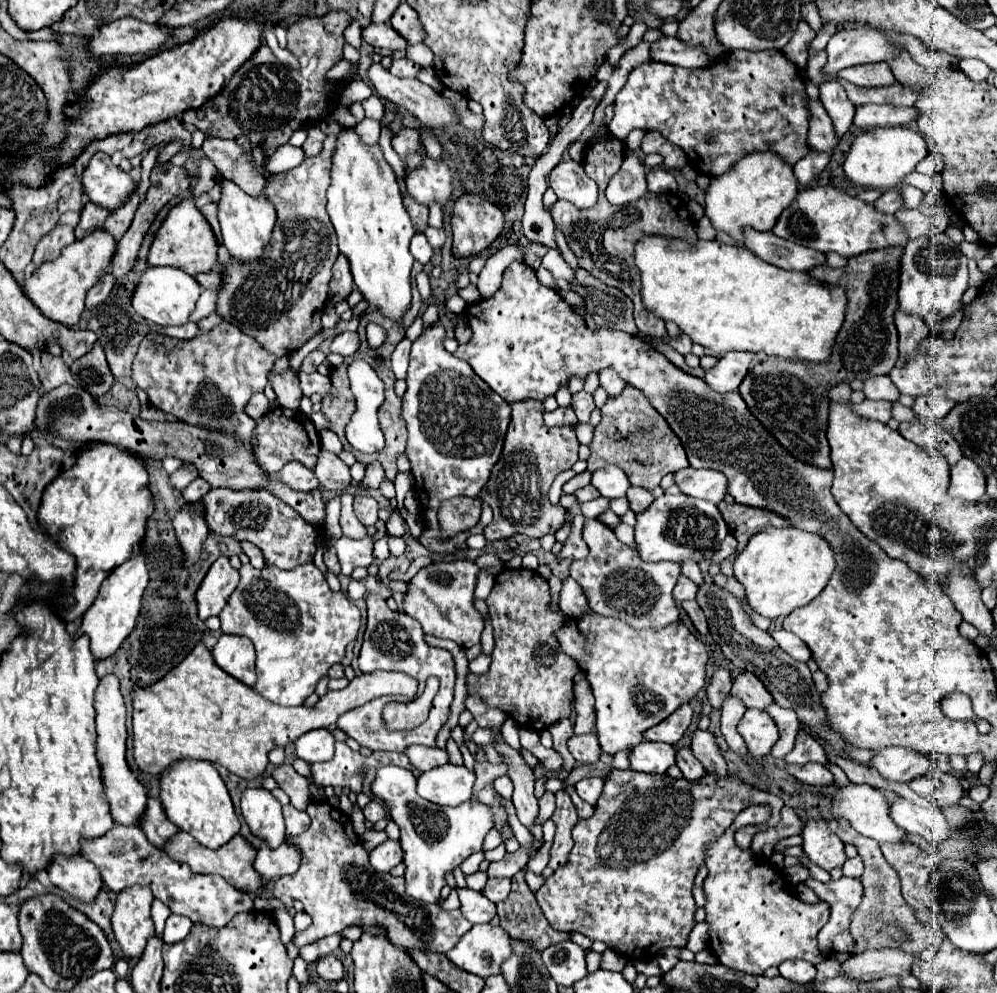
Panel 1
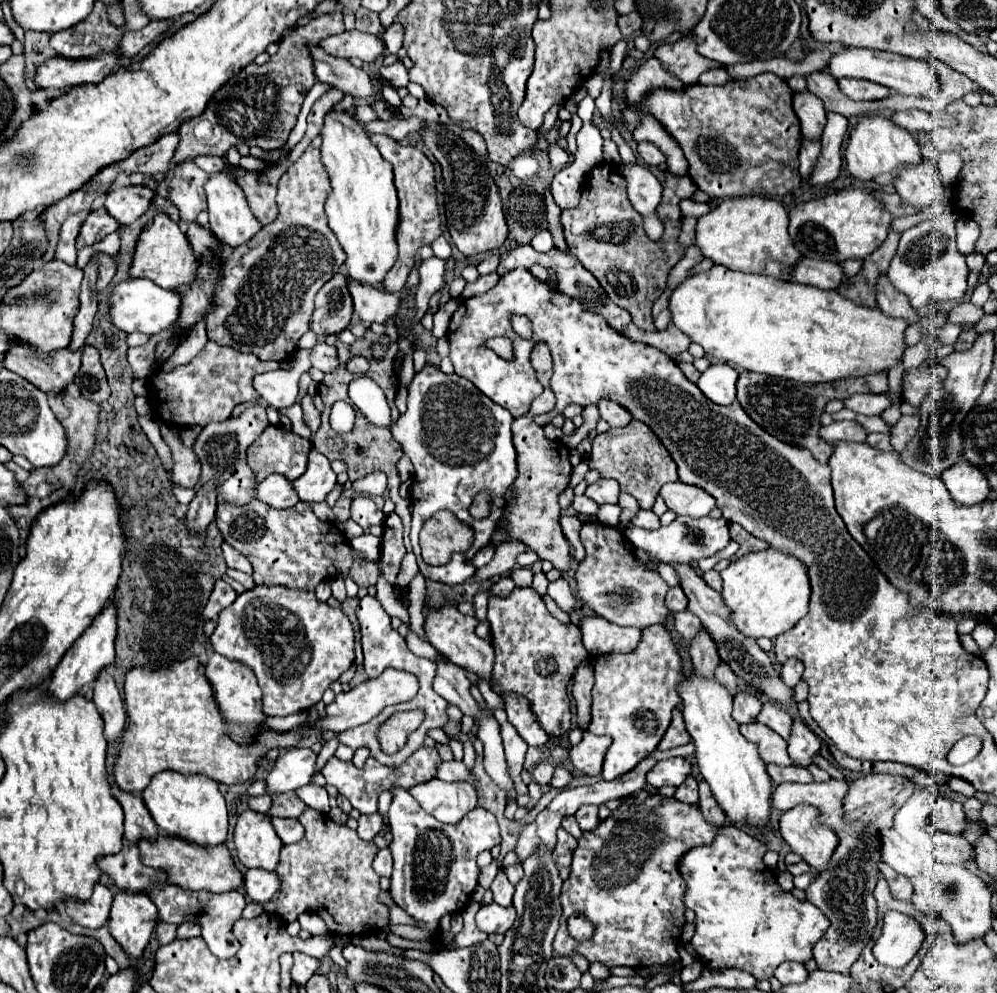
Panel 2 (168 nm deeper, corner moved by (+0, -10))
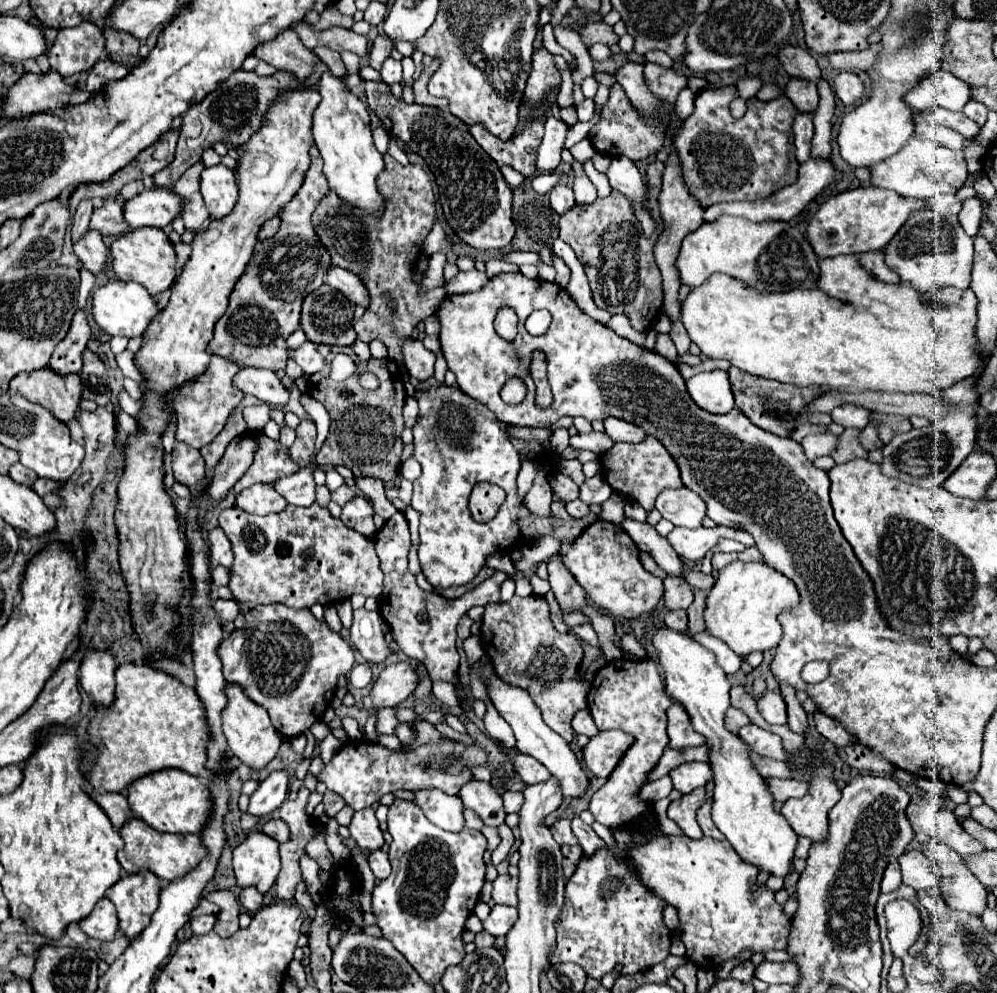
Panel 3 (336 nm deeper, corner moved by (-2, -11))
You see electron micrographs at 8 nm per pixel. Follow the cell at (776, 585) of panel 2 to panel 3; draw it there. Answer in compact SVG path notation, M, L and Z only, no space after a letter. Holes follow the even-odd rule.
M731 562L719 570L717 582L707 596L705 628L721 638L735 654L747 656L755 650L775 648L783 636L779 614L799 606L799 590L785 574L769 568L765 562Z

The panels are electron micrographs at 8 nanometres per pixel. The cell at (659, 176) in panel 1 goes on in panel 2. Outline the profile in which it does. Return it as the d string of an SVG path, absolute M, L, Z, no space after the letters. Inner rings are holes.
M621 163L619 169L627 183L627 197L633 209L643 217L647 237L657 241L663 235L663 223L657 217L657 205L661 201L661 191L663 191L661 183L641 163L633 163L633 165Z

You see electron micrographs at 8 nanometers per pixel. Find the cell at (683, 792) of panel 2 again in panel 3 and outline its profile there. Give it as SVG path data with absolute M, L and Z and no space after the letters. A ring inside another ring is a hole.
M697 788L697 790L691 790L689 794L683 794L681 800L671 802L671 806L669 806L669 818L675 820L677 826L689 838L703 836L703 832L695 820L695 812L703 804L703 800L705 800L705 788Z

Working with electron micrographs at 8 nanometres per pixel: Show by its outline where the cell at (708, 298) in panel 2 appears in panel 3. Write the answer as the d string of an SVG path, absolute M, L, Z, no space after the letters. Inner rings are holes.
M853 254L825 258L819 262L819 268L817 288L789 290L787 294L757 294L757 290L737 282L737 278L711 274L685 298L681 322L689 338L701 348L701 354L725 358L749 374L795 386L937 394L979 370L981 358L977 356L979 350L975 350L973 336L977 324L977 298L971 288L943 288L935 290L931 296L919 294L903 282L899 286L883 284L873 276L869 278L859 258Z

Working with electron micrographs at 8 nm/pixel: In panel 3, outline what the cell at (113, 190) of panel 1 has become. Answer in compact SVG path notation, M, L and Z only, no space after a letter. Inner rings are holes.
M151 188L125 202L123 216L133 228L163 228L181 214L181 198L171 188Z

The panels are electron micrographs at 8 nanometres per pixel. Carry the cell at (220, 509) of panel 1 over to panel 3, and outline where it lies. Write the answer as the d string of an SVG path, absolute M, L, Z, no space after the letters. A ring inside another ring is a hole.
M313 504L309 508L287 506L279 514L267 516L245 514L241 508L231 506L219 514L219 526L229 538L235 554L229 588L233 592L233 598L245 602L247 608L271 602L281 602L293 608L309 608L315 602L331 606L337 604L339 600L351 598L353 594L381 596L383 574L379 568L379 558L375 554L375 544L369 542L357 530L347 528L341 520L333 518L329 510L321 508L319 504Z

